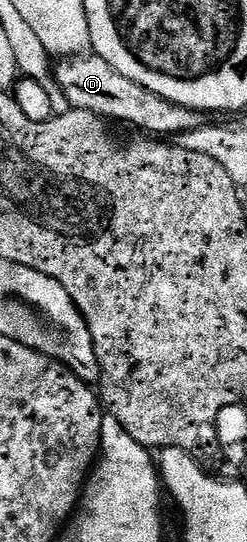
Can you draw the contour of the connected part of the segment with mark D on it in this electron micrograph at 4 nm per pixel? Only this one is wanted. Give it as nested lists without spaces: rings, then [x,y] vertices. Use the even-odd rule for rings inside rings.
[[[86,53],[80,57],[69,57],[57,67],[57,83],[65,94],[65,99],[70,108],[79,111],[90,111],[100,115],[106,121],[118,119],[121,123],[130,123],[138,127],[138,132],[149,137],[180,137],[187,133],[206,126],[206,112],[187,109],[183,105],[175,105],[159,93],[151,93],[151,89],[143,89],[131,77],[123,77],[107,61],[103,61],[98,55]]]

